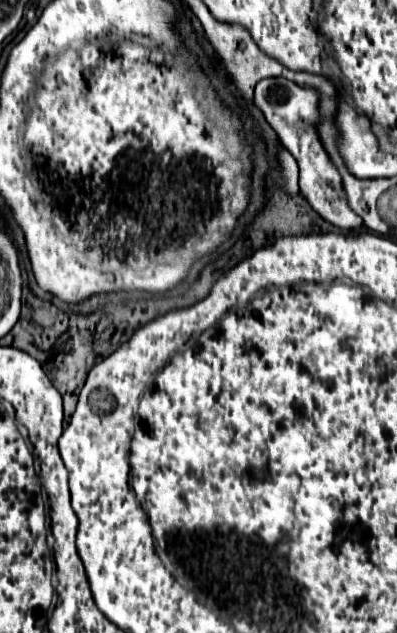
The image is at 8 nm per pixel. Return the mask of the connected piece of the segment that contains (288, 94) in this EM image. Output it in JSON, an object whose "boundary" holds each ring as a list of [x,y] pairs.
{"boundary":[[[265,78],[255,86],[255,106],[263,112],[269,126],[277,132],[281,144],[295,156],[299,164],[299,188],[309,206],[327,222],[339,226],[341,230],[353,230],[363,226],[363,220],[347,206],[345,192],[341,190],[341,178],[327,152],[323,150],[315,124],[319,122],[317,92],[311,88],[297,86],[285,78]]]}

